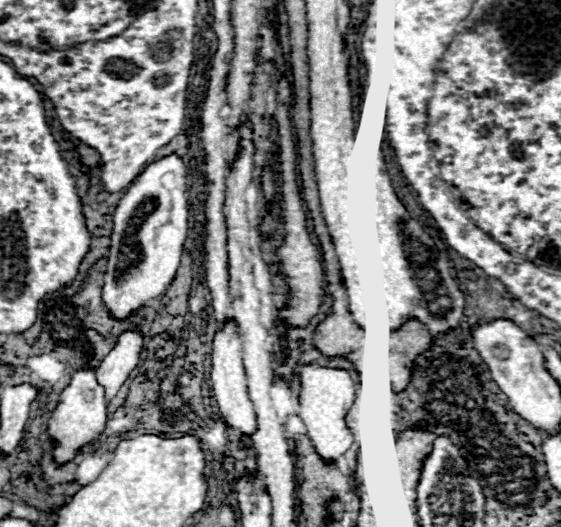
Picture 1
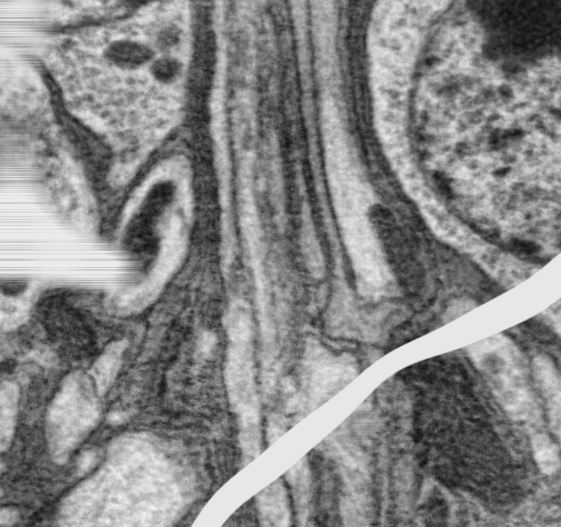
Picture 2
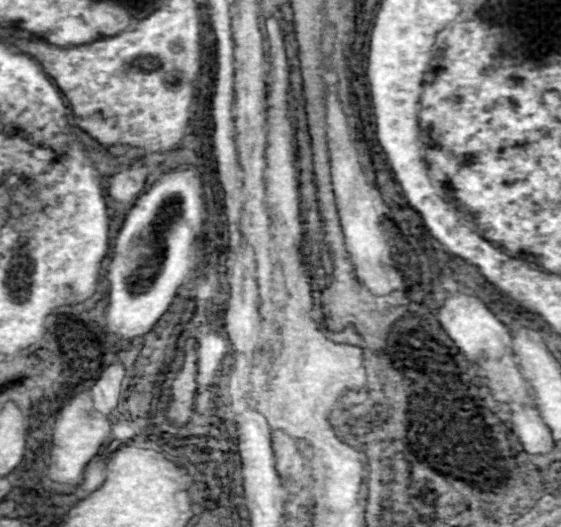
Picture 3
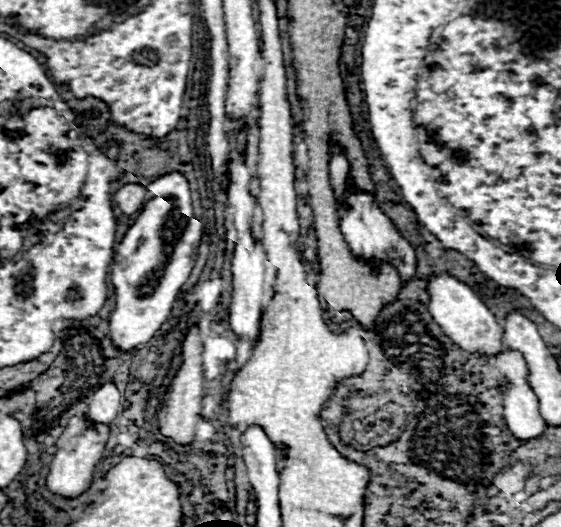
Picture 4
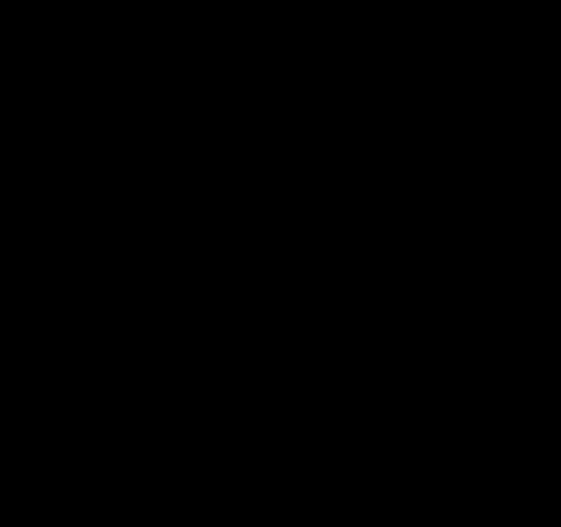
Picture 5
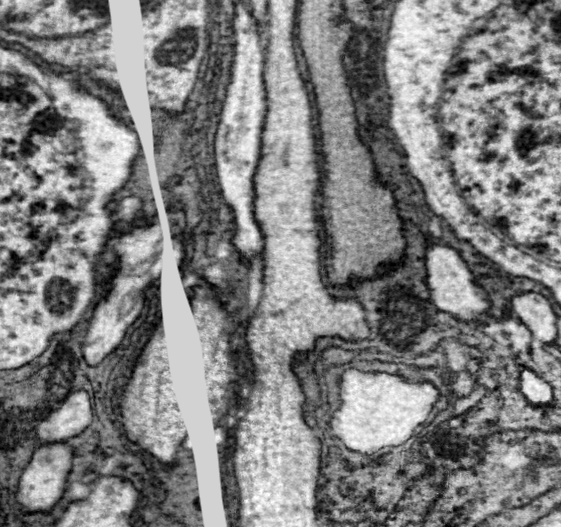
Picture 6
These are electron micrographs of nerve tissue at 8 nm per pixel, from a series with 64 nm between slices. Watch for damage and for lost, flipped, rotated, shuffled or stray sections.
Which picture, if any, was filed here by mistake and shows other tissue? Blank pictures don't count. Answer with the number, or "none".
none

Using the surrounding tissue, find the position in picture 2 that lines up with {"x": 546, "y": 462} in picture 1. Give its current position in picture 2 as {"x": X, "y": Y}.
{"x": 536, "y": 471}

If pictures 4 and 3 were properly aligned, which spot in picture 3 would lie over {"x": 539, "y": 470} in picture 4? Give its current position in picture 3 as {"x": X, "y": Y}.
{"x": 544, "y": 474}

